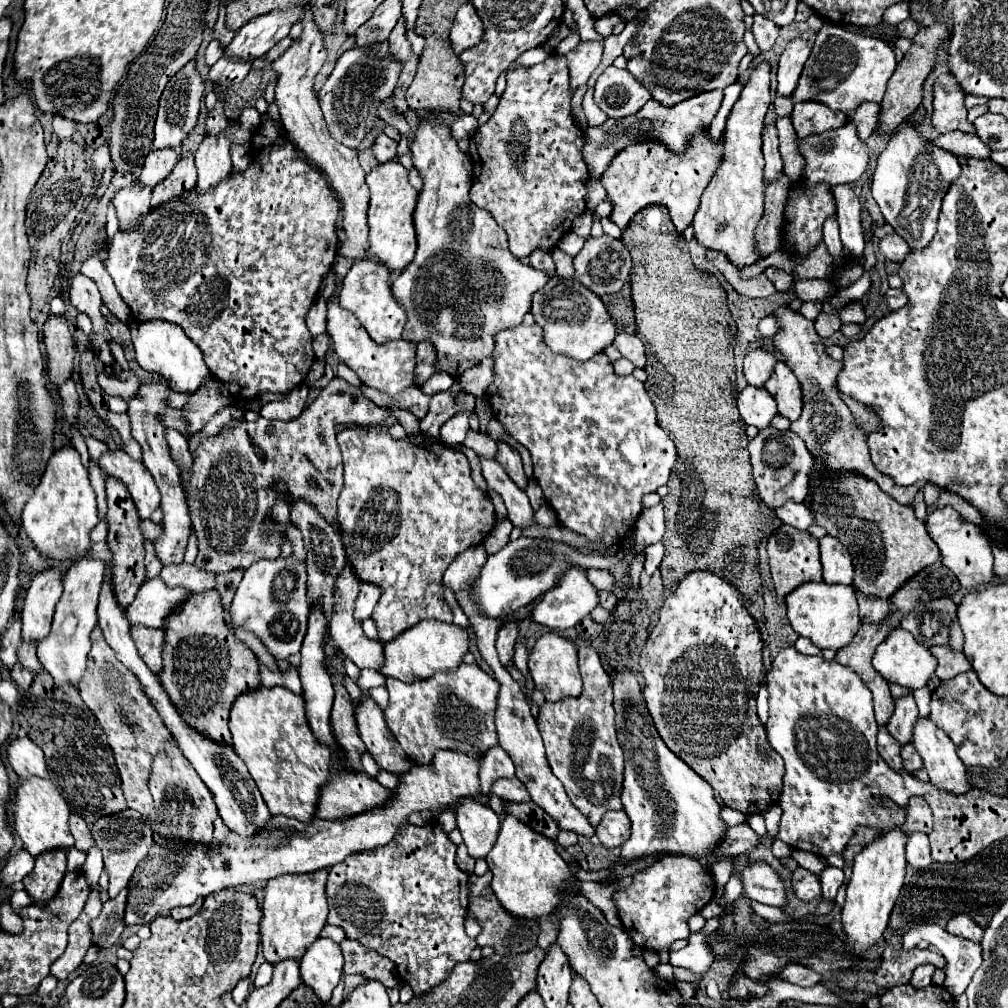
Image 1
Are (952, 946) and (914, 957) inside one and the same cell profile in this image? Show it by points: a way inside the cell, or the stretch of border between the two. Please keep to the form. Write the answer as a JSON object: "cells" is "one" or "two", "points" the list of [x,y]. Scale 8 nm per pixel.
{"cells":"two","points":[[935,950],[937,950],[937,952],[940,953],[940,955],[944,957],[944,959],[946,960],[944,970]]}

